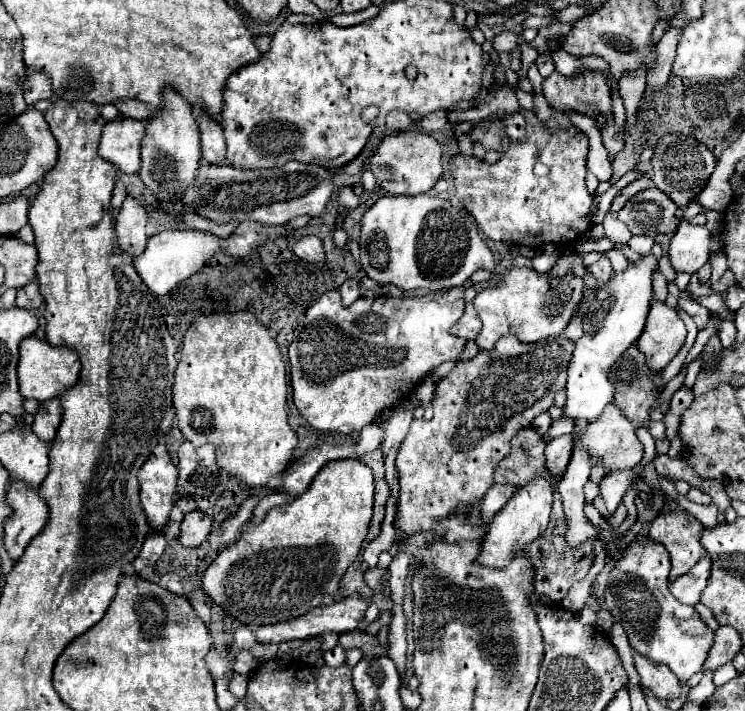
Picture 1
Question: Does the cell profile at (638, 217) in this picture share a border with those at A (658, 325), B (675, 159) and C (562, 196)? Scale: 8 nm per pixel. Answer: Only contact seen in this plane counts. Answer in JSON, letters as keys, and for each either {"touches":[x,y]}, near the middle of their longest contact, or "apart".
{"A":"apart","B":{"touches":[667,195]},"C":"apart"}

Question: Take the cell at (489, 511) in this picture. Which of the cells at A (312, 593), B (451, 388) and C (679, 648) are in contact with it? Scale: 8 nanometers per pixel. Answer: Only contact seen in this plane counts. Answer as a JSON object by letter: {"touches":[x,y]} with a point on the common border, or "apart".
{"A":"apart","B":{"touches":[487,491]},"C":"apart"}

